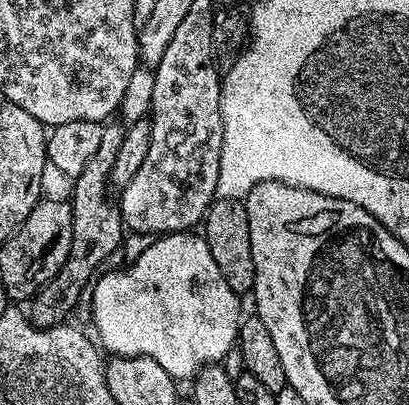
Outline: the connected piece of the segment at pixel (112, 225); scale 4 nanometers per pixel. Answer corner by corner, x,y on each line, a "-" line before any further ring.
109,121
107,125
104,126
102,140
98,143
98,152
94,152
94,157
88,161
86,168
82,168
80,175
74,179
72,196
70,199
72,203
72,247
70,248
70,256
66,260
66,264
62,264
60,271
30,300
30,307
32,306
32,310
30,309
30,321
32,321
35,326
41,328
55,328
61,325
61,323
67,319
64,317
79,304
80,297
82,297
83,294
85,297
90,283
97,277
98,271
101,269
99,266
102,265
115,250
119,251
121,249
122,243
126,237
126,227
124,225
124,218
120,215
119,205
117,205
113,199
112,202
108,199
108,190
110,191
114,156
118,156
118,148
122,145
123,135
124,126
121,125
119,121

